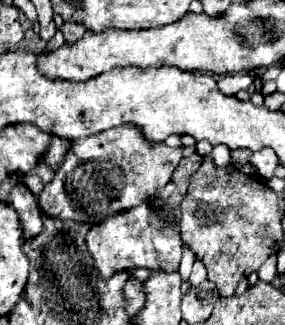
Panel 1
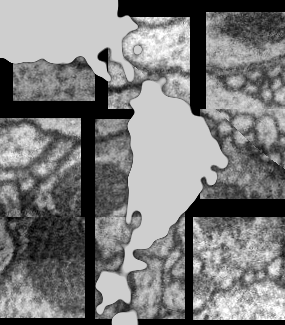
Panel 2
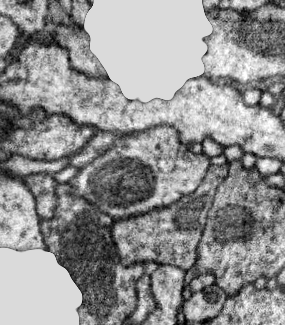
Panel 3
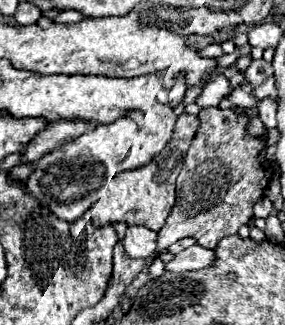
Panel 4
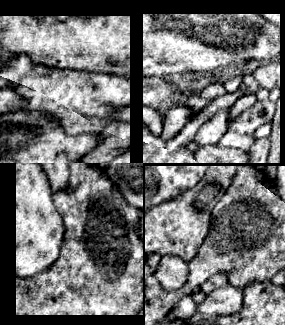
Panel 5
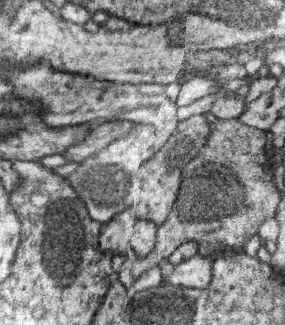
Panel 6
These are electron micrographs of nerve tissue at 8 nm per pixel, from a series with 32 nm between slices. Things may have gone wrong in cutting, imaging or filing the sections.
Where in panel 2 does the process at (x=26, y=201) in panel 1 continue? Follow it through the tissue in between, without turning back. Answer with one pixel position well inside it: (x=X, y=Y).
(x=8, y=195)

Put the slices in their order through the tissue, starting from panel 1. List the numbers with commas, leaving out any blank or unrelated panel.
1, 2, 3, 4, 5, 6

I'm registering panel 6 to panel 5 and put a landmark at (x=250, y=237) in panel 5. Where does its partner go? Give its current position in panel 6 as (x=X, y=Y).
(x=219, y=203)

